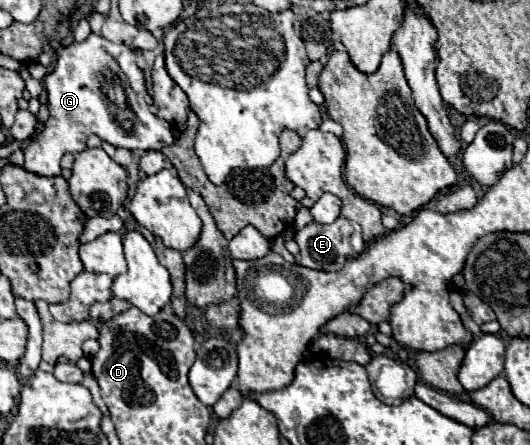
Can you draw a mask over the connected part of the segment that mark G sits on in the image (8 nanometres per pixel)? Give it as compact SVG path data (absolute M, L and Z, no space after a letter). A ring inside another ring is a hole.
M89 34L83 42L71 42L65 46L59 56L55 70L45 76L45 90L47 90L47 108L49 108L49 122L45 130L37 136L37 140L25 150L25 164L23 168L37 176L59 176L59 160L65 152L83 152L85 142L91 134L97 134L103 142L111 146L125 148L125 150L161 150L173 142L171 126L165 120L159 120L149 106L145 104L145 78L139 66L135 64L135 50L127 44L115 44L105 40L103 36ZM107 72L113 72L121 82L131 84L131 90L137 96L135 116L137 122L133 124L131 132L125 132L121 126L113 124L109 118L109 108L105 104L105 94L101 92L101 82Z

